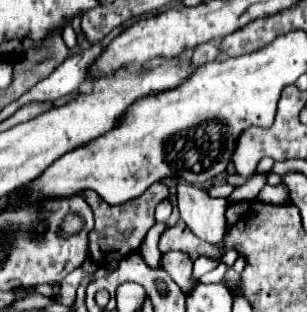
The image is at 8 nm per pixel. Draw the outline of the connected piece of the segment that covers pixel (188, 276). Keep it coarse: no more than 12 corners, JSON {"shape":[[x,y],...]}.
{"shape":[[166,252],[160,266],[168,270],[186,296],[200,282],[184,252]]}

